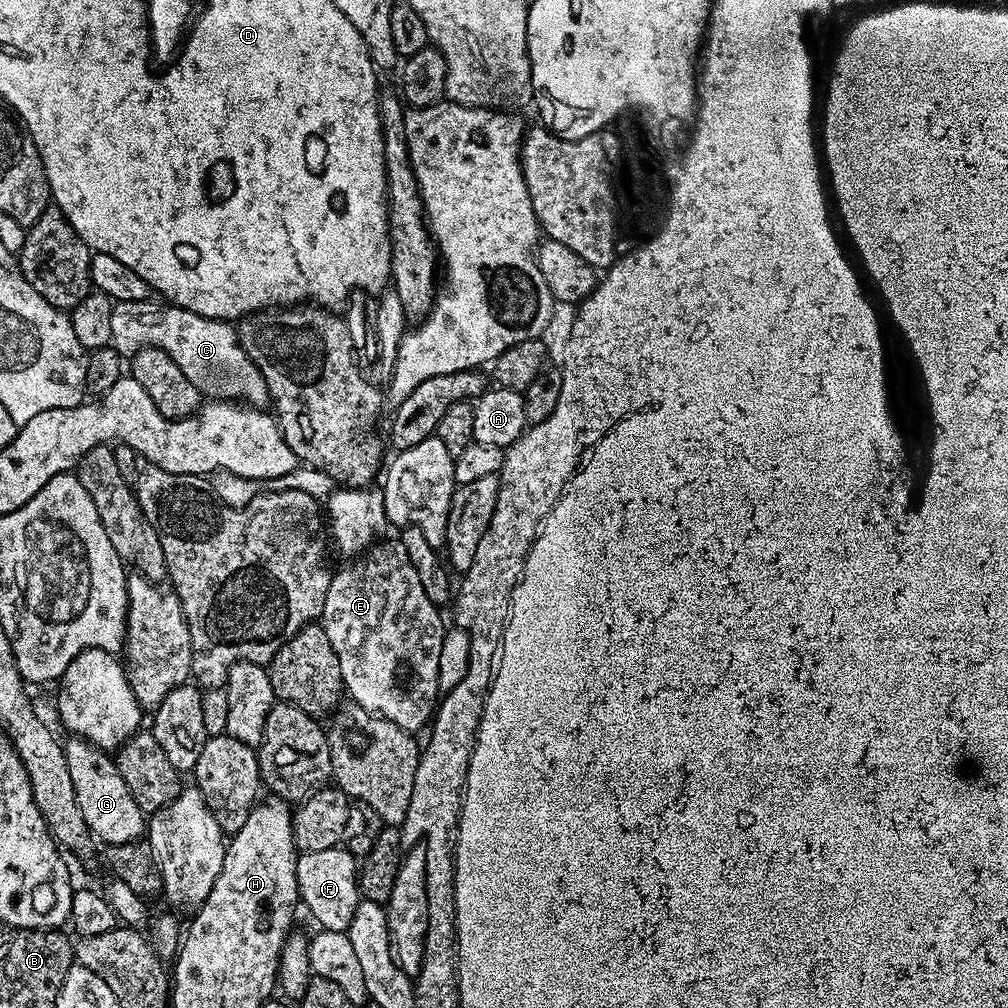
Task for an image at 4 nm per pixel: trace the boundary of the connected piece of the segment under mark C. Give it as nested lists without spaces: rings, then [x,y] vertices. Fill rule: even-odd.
[[[122,300],[113,303],[111,315],[111,347],[121,357],[131,358],[139,348],[161,348],[169,358],[194,382],[201,397],[213,401],[243,402],[263,409],[269,403],[266,378],[242,350],[237,329],[227,320],[211,320],[185,308],[152,304],[143,300]]]

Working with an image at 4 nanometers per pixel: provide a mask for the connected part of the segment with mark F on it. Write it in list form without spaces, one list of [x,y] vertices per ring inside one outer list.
[[[337,846],[318,851],[303,851],[296,859],[295,876],[300,900],[323,931],[345,932],[360,903],[357,885],[358,860],[347,847]]]

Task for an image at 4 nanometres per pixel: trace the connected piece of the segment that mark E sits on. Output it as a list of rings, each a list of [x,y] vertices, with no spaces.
[[[385,539],[377,542],[363,553],[359,558],[353,559],[349,568],[344,568],[341,572],[337,571],[330,582],[330,590],[326,594],[324,603],[324,614],[322,623],[326,638],[330,638],[330,646],[334,646],[334,654],[338,654],[338,662],[342,666],[342,678],[347,695],[352,695],[351,699],[360,704],[367,712],[375,713],[377,716],[384,717],[402,730],[411,734],[418,733],[420,727],[427,725],[431,721],[438,703],[439,688],[439,655],[442,651],[443,638],[445,636],[446,624],[440,621],[441,609],[436,607],[434,602],[426,598],[426,593],[419,581],[418,570],[412,564],[407,552],[400,544],[399,539]]]

